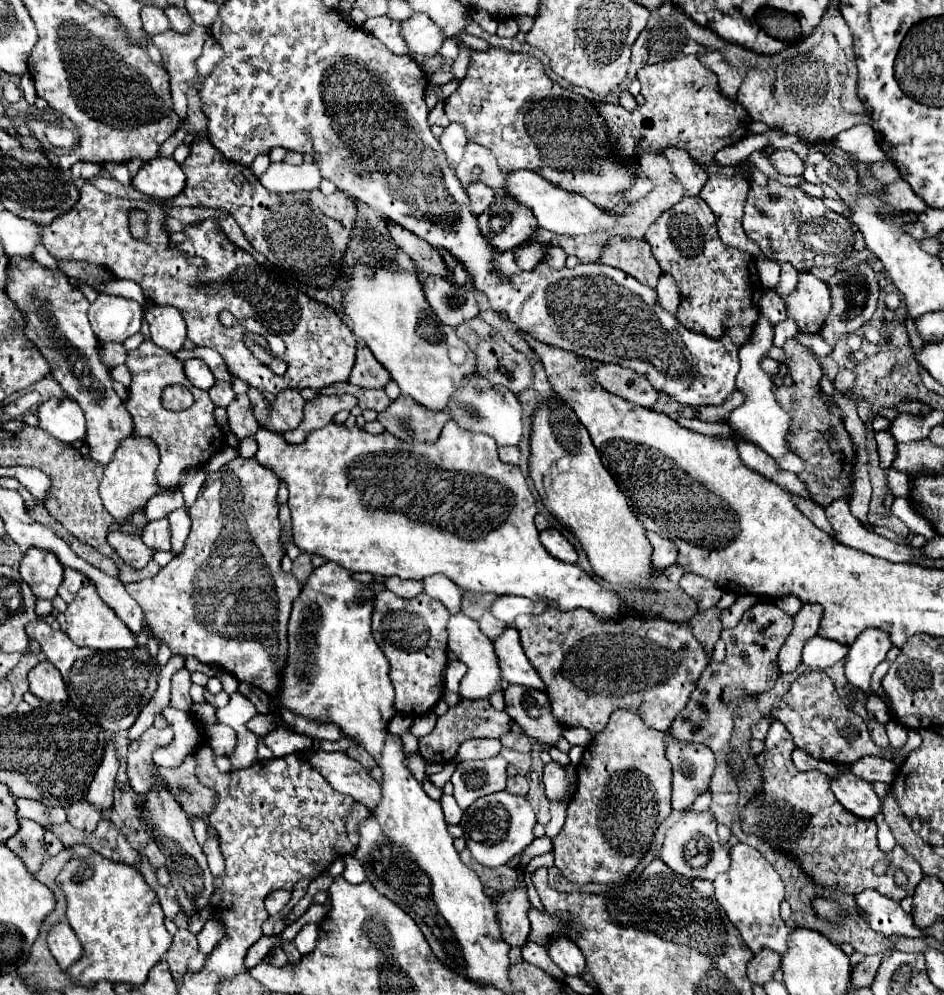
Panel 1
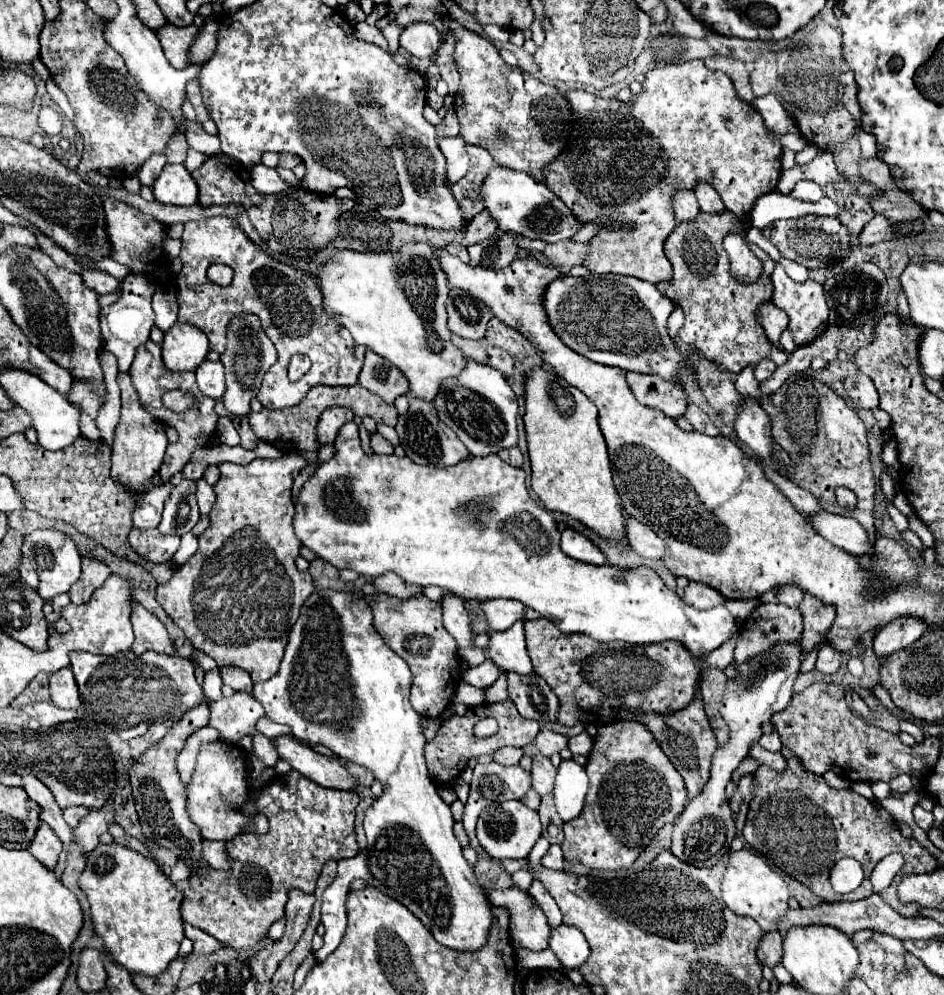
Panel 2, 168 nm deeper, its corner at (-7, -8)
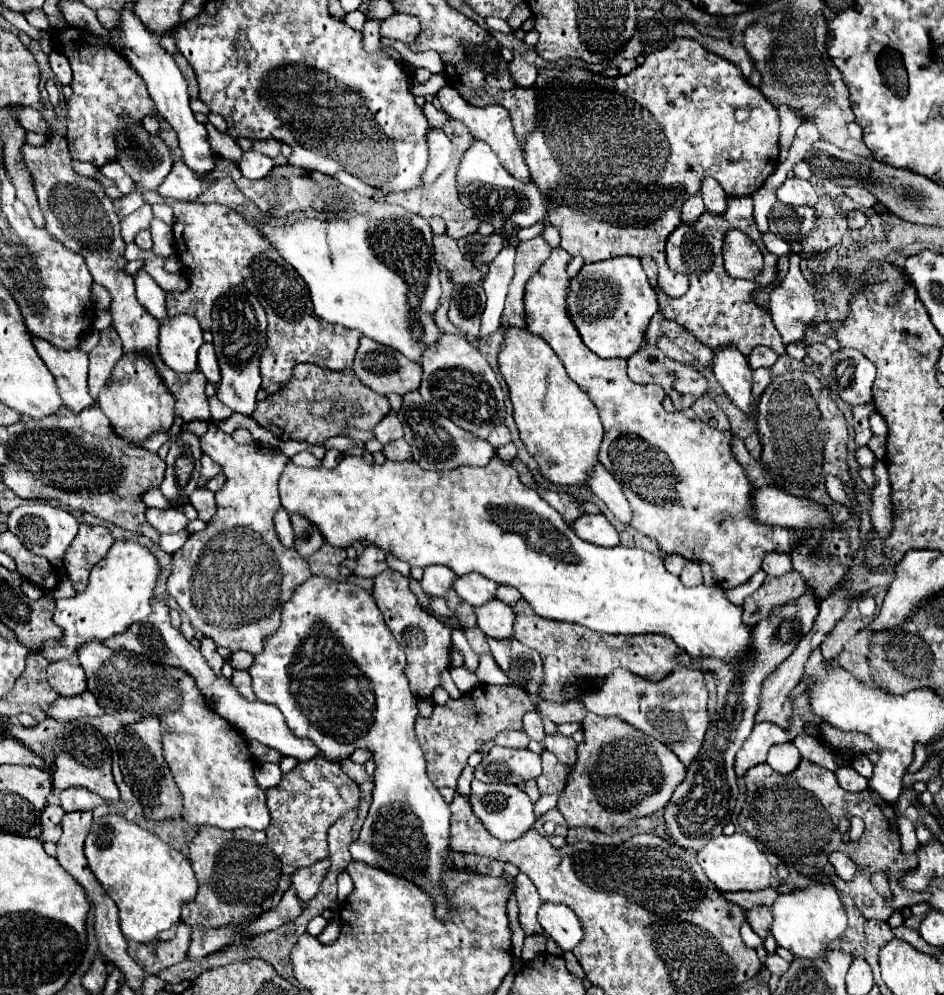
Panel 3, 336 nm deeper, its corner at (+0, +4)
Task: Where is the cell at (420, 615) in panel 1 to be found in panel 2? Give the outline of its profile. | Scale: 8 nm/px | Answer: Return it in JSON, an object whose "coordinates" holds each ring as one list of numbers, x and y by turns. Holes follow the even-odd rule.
{"coordinates":[[377,593,367,599,373,609,373,625,385,643,409,665,413,673,411,685,411,705,413,709,427,717,437,719,447,711,461,681,461,661,455,651,455,639,443,627,441,603,419,595,409,601,399,601,391,595]]}

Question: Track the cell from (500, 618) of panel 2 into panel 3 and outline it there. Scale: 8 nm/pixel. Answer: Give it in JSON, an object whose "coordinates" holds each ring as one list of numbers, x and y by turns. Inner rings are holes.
{"coordinates":[[468,573,468,575,460,575,454,579,452,589,472,607,478,607,482,603,486,603,488,599,496,597,496,583,492,579,486,579,480,573]]}

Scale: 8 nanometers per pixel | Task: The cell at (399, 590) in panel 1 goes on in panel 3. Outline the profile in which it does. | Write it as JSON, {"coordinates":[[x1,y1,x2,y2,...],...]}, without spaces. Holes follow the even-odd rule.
{"coordinates":[[368,545,364,547,362,555,356,559,356,569,354,575,358,577,376,577,386,569,386,555,382,549]]}

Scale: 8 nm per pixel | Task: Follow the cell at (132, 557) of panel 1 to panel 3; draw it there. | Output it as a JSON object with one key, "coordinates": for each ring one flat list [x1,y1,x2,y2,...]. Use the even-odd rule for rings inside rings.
{"coordinates":[[170,507,170,509,148,509,146,511,146,519,160,533,176,533,176,531,182,531,188,525,188,517,176,507]]}

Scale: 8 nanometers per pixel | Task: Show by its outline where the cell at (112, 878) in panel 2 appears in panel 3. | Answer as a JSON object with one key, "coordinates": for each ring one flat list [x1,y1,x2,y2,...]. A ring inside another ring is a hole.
{"coordinates":[[108,813,94,821,84,851,92,873,120,909,120,927,126,939,138,943,158,939,160,931,180,923,182,905,196,897,198,883,190,859,120,813]]}

